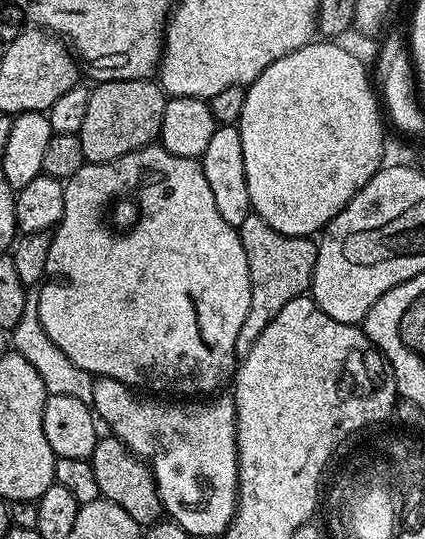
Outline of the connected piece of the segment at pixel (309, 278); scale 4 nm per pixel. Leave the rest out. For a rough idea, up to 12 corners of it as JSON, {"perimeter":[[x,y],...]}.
{"perimeter":[[250,212],[237,227],[251,276],[238,359],[313,285],[317,242]]}

